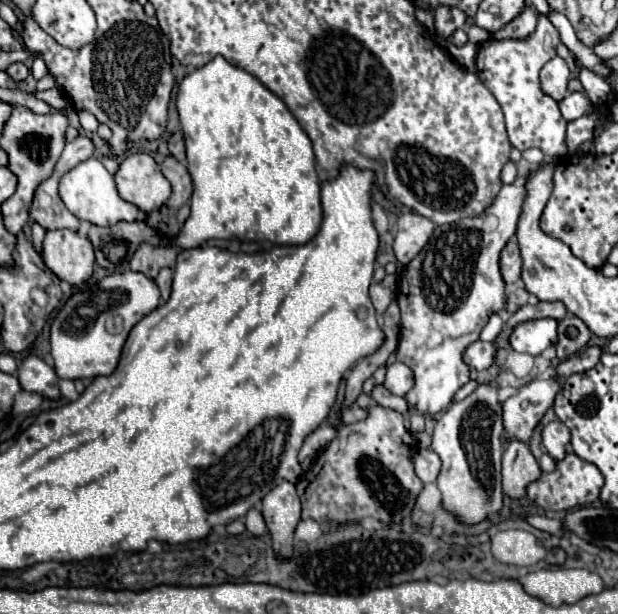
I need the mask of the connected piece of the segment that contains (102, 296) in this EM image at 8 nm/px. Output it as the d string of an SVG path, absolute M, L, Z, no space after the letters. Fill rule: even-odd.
M120 272L102 278L96 286L72 294L50 324L50 346L54 370L58 378L96 378L112 374L118 366L122 346L128 332L138 320L150 314L160 304L156 282L142 272ZM118 320L118 332L110 332L108 324Z

